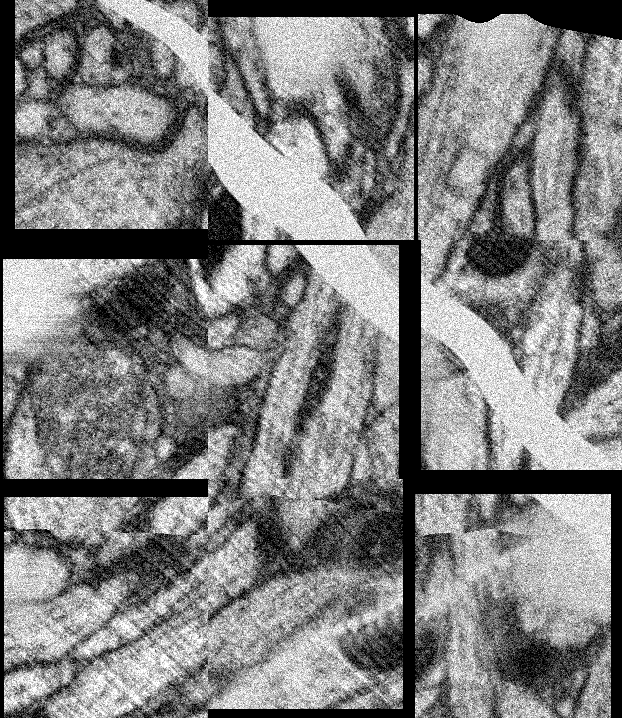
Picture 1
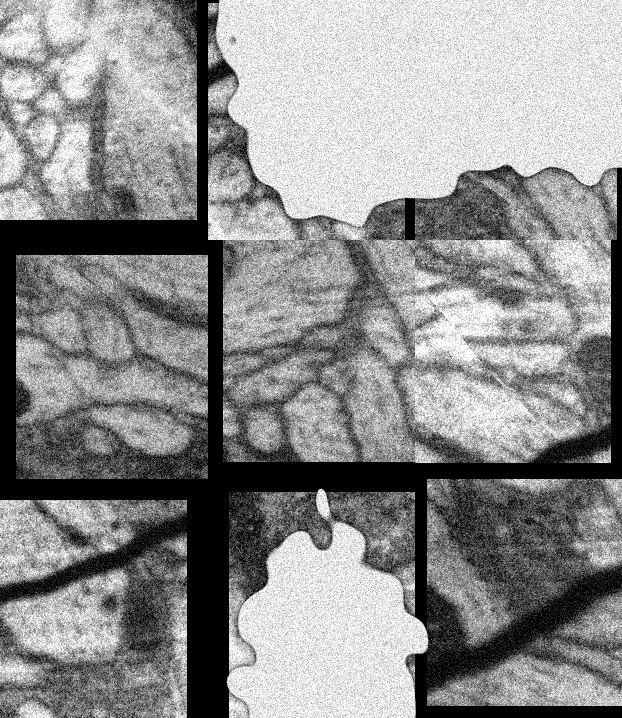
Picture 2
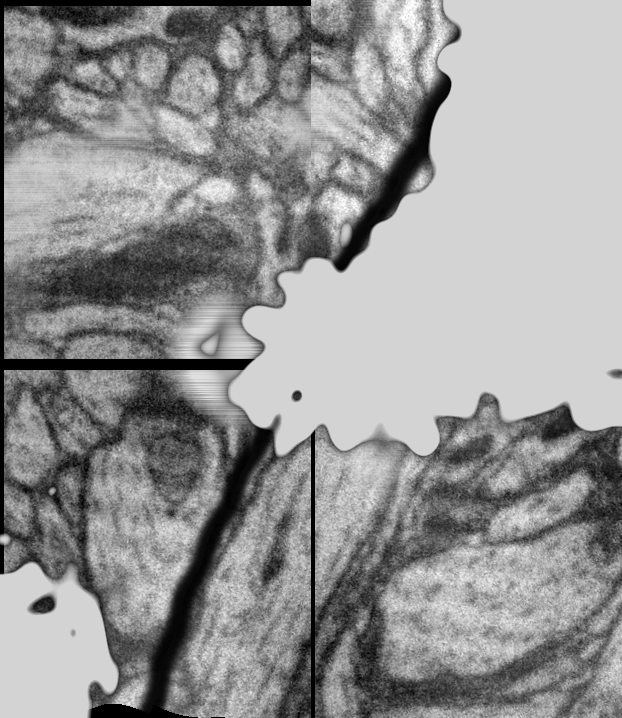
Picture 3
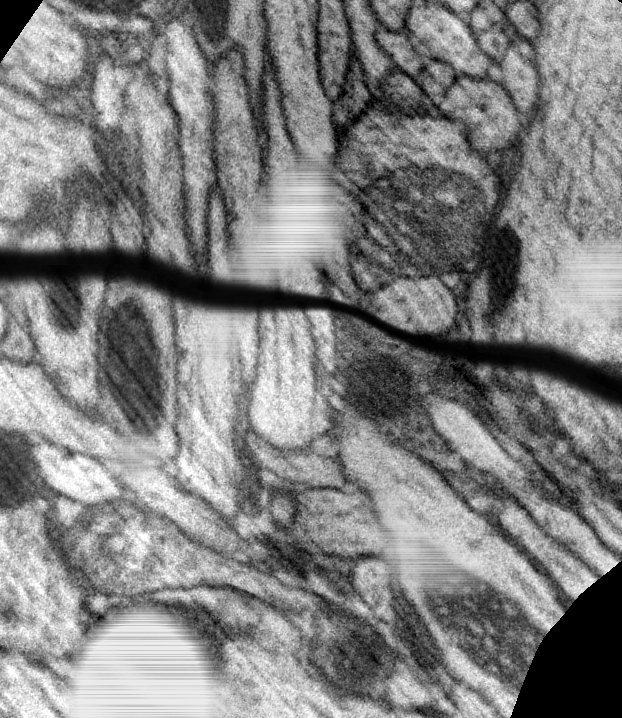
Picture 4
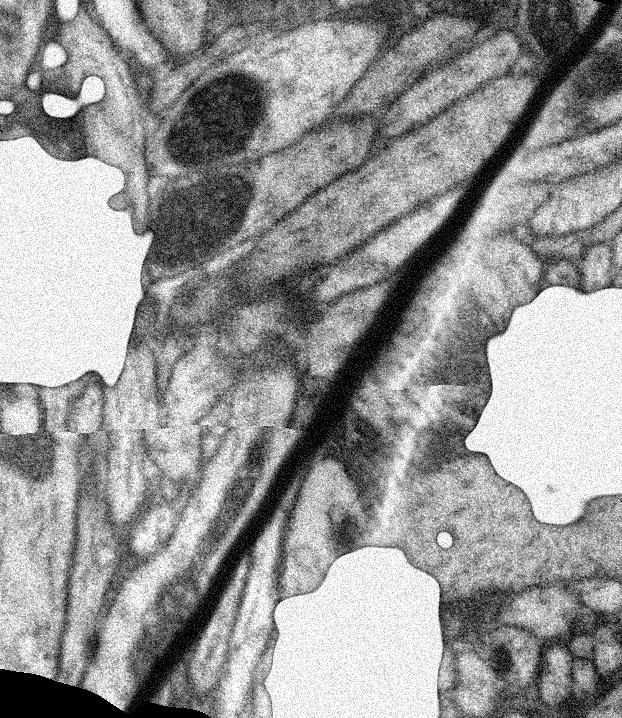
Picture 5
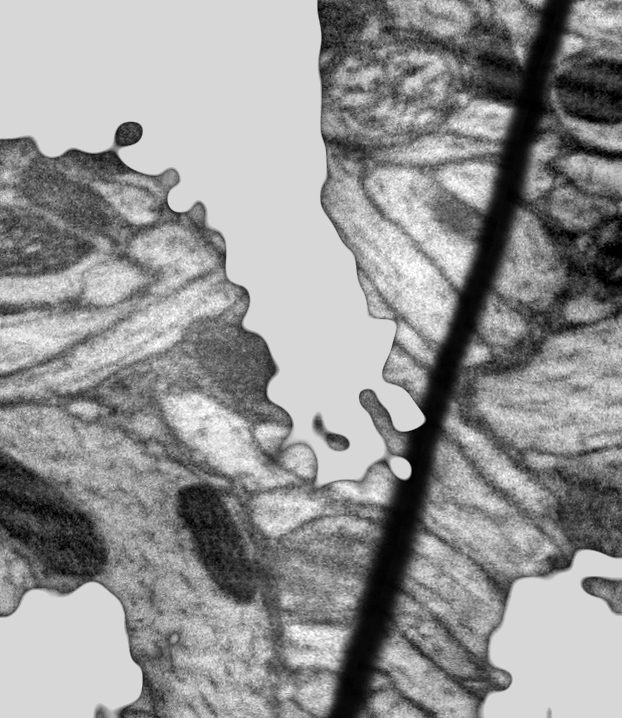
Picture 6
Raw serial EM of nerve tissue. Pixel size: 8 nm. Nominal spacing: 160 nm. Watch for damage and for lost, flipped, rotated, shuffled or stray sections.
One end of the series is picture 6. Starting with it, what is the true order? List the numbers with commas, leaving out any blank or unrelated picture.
6, 4, 5, 1, 2, 3

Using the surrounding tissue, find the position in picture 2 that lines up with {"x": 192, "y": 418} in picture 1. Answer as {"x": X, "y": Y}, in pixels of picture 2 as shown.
{"x": 145, "y": 452}

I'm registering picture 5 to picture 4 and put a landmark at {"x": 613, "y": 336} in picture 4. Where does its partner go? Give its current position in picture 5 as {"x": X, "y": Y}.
{"x": 512, "y": 596}

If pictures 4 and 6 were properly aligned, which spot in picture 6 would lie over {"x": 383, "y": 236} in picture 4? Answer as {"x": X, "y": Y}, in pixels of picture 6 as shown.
{"x": 373, "y": 524}

